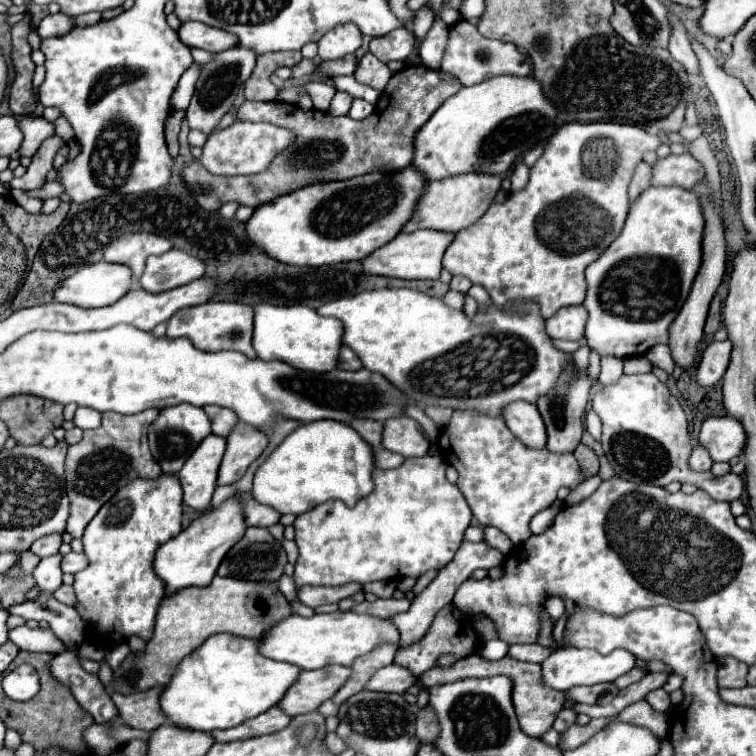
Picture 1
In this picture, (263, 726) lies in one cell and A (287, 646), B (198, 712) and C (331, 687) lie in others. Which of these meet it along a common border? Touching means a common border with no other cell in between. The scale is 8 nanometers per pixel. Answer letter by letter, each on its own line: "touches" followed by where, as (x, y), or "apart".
A: apart
B: touches (244, 721)
C: touches (284, 711)

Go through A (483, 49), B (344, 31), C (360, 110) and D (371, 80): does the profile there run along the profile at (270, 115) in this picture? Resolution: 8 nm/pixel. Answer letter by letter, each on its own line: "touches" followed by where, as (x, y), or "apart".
A: touches (460, 81)
B: apart
C: touches (361, 119)
D: touches (387, 82)

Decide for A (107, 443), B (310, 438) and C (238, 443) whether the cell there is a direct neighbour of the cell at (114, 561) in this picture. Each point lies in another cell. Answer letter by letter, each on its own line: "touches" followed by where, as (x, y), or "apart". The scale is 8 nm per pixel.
A: touches (114, 494)
B: apart
C: apart

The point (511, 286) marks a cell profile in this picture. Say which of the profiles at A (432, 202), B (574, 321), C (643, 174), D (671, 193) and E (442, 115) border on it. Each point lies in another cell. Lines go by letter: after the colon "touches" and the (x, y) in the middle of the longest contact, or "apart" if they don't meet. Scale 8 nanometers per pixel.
A: touches (477, 219)
B: touches (563, 307)
C: touches (630, 181)
D: touches (602, 253)
E: touches (551, 135)

